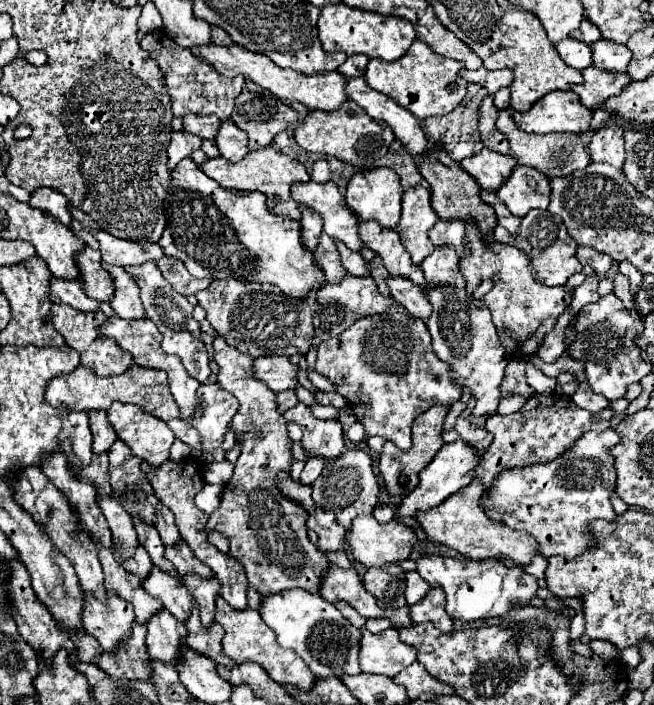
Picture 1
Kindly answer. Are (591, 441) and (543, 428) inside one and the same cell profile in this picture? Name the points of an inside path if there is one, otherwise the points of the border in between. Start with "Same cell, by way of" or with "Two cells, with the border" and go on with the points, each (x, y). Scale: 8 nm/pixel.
Two cells, with the border (491, 488), (497, 475), (500, 475), (505, 469), (523, 468), (529, 465), (554, 461), (587, 431), (604, 431), (612, 426)

